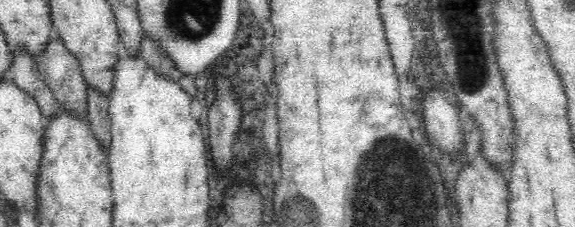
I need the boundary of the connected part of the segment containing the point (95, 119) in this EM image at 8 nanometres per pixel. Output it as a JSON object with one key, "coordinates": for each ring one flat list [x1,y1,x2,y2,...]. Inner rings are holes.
{"coordinates":[[89,84,86,86,86,110,89,117,89,125,95,131,101,145,109,150,113,140,112,124,108,113,109,97,99,91,97,87]]}

